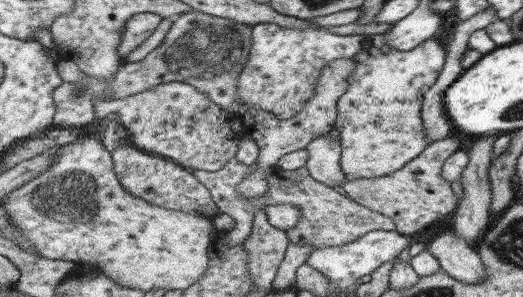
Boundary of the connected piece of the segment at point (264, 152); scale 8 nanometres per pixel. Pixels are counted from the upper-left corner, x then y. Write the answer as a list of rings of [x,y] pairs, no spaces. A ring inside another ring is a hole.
[[[340,58],[339,60],[328,61],[320,73],[318,73],[318,81],[314,85],[314,93],[305,100],[300,111],[290,117],[290,119],[280,120],[273,113],[261,113],[261,117],[257,118],[257,122],[250,128],[250,138],[258,144],[258,155],[249,166],[250,173],[236,185],[235,191],[244,196],[244,198],[260,198],[264,196],[264,192],[268,190],[268,183],[264,179],[266,170],[273,168],[280,156],[305,148],[305,146],[314,138],[314,136],[322,136],[327,134],[335,124],[336,103],[338,97],[346,91],[348,85],[348,73],[352,71],[354,62],[350,59]]]

